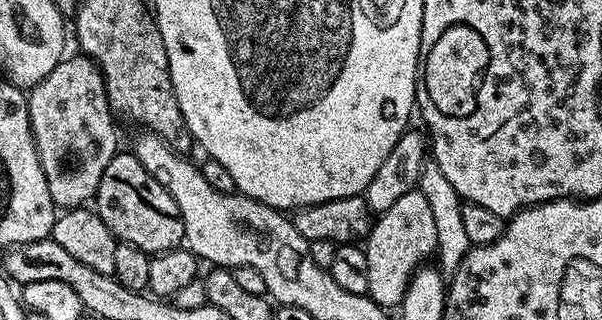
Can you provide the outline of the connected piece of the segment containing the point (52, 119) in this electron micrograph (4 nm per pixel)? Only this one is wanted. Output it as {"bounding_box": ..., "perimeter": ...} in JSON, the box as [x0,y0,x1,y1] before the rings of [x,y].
{"bounding_box":[28,56,119,208],"perimeter":[[[85,56],[78,58],[63,57],[58,67],[40,84],[36,84],[28,94],[28,112],[34,133],[34,143],[40,156],[40,168],[44,168],[44,180],[48,182],[48,192],[52,196],[55,207],[82,208],[86,202],[95,197],[100,184],[100,176],[104,176],[104,168],[119,153],[118,130],[114,127],[116,115],[110,109],[110,101],[106,95],[106,85],[102,79],[98,65]]]}

